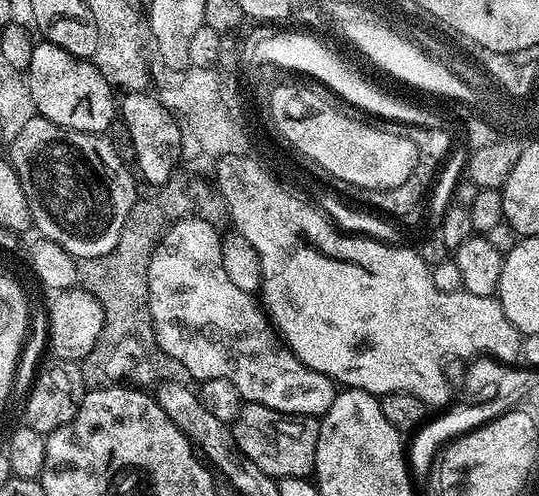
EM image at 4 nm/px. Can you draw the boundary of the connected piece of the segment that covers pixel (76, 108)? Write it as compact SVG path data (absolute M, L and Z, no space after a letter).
M41 40L36 44L34 55L30 55L26 80L37 114L50 119L50 123L58 123L58 127L104 135L117 120L117 94L100 74L97 65L83 57L70 55L70 51L54 43Z

